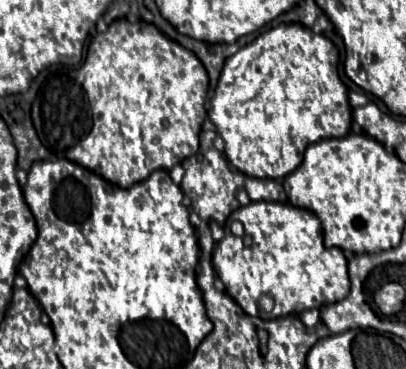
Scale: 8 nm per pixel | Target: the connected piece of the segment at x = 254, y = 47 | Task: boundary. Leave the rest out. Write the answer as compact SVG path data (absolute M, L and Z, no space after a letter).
M281 23L278 26L263 32L257 40L253 40L249 46L241 48L235 56L227 58L227 64L223 66L223 72L221 72L221 78L219 78L219 84L217 84L217 90L215 90L215 96L211 98L211 106L209 106L209 118L213 120L219 136L225 140L225 156L231 160L231 164L241 170L243 174L247 176L255 176L255 178L285 178L287 174L291 174L303 160L303 152L309 144L315 144L323 138L339 138L339 136L345 136L349 132L349 126L351 126L351 104L347 100L347 88L343 86L341 78L338 74L338 50L327 38L322 34L316 34L299 23Z

